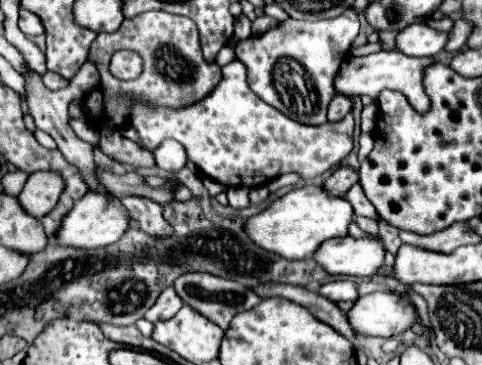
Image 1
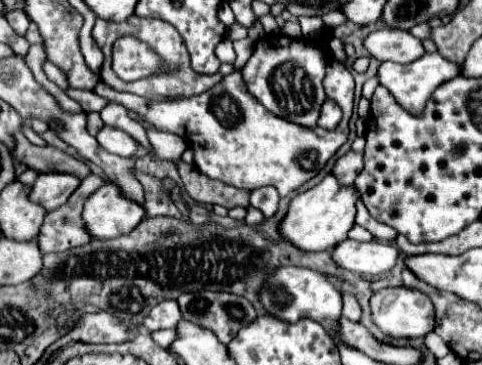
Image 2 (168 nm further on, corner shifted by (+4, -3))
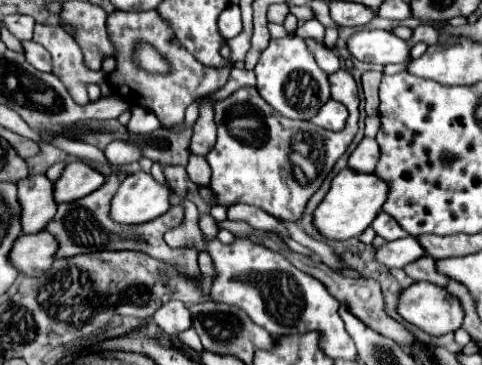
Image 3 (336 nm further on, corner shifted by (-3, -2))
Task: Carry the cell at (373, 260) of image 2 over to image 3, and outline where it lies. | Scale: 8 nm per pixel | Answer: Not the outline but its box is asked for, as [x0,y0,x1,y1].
[374,236,424,268]

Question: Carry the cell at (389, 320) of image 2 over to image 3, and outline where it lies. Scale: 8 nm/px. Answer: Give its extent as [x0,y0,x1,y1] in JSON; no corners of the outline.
[396,282,464,336]

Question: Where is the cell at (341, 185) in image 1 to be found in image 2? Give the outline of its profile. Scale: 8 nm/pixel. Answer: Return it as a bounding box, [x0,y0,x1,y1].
[333,151,363,185]

